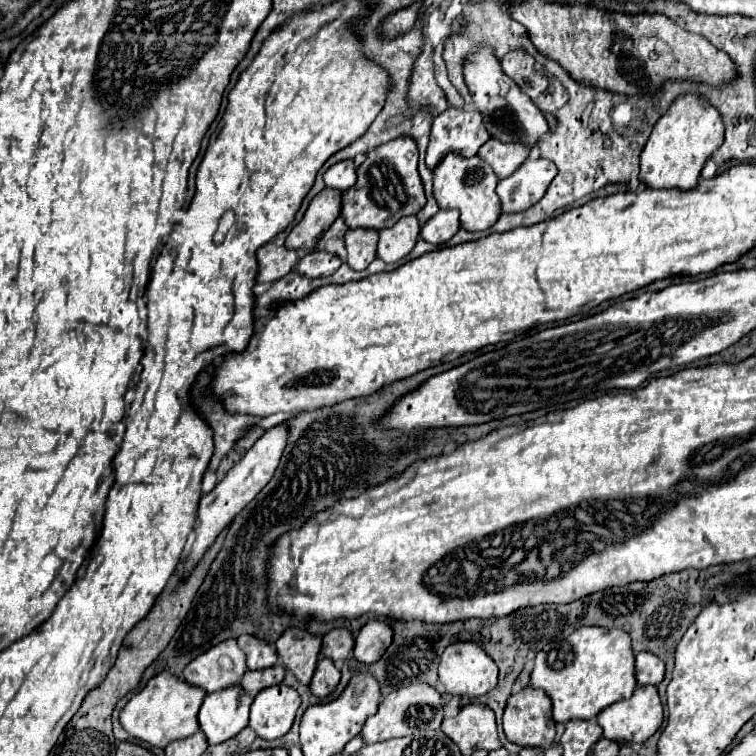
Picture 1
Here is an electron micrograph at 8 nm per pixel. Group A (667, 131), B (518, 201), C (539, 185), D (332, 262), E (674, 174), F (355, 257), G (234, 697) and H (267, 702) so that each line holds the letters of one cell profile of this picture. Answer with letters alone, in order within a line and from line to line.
A E
B C
D
F
G
H

